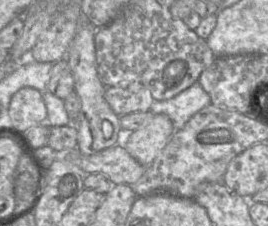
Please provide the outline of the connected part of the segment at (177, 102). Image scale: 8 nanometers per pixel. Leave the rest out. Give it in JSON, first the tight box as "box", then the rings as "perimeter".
{"box":[150,81,210,134],"perimeter":[[[197,81],[169,100],[154,100],[150,111],[153,114],[167,115],[172,121],[174,134],[181,130],[197,112],[210,104],[210,96]]]}

